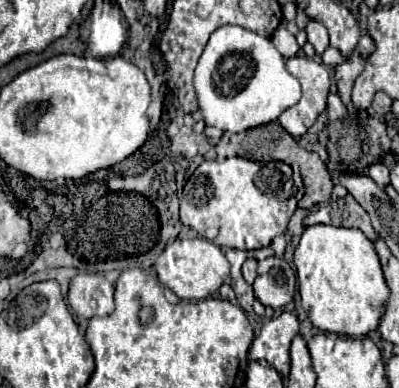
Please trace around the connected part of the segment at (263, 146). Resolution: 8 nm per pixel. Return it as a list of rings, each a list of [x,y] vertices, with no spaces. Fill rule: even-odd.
[[[278,121],[260,125],[256,129],[248,129],[242,133],[225,132],[215,148],[217,153],[215,161],[224,161],[230,157],[242,157],[248,161],[284,161],[290,165],[292,170],[300,170],[306,193],[300,199],[298,207],[312,209],[312,207],[328,201],[332,195],[334,185],[332,185],[332,179],[330,179],[330,173],[328,173],[324,161],[318,157],[318,153],[312,153],[312,151],[306,151],[300,147],[296,143],[296,139],[290,133],[286,133],[286,129]]]

